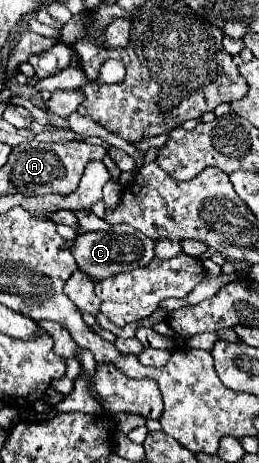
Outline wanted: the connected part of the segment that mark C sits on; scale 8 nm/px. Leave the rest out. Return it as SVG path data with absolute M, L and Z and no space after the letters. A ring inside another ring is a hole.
M117 224L113 226L109 232L85 232L79 234L73 242L75 246L71 246L71 252L75 248L75 260L77 260L77 268L81 272L85 272L89 278L93 278L95 282L121 274L125 270L133 270L137 266L145 266L153 260L153 246L155 242L151 238L147 238L145 234L137 232L135 228L131 228L129 224Z

